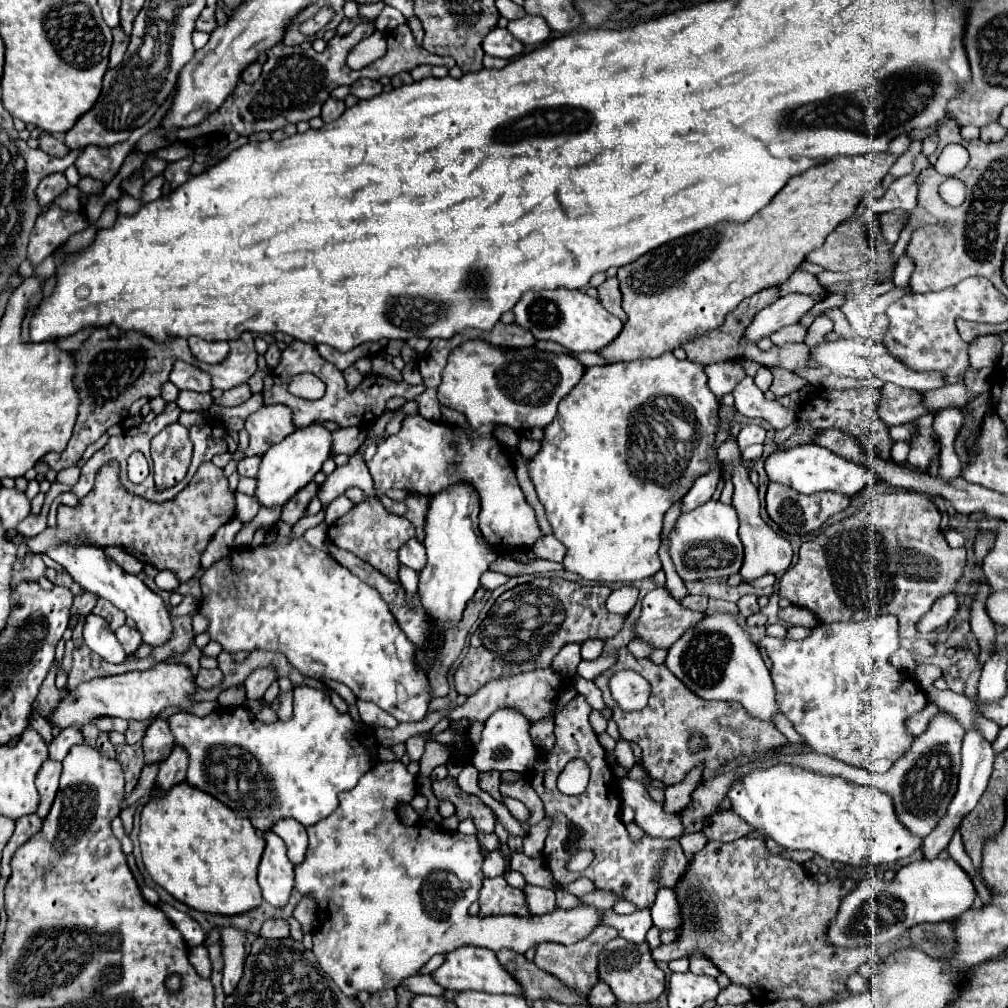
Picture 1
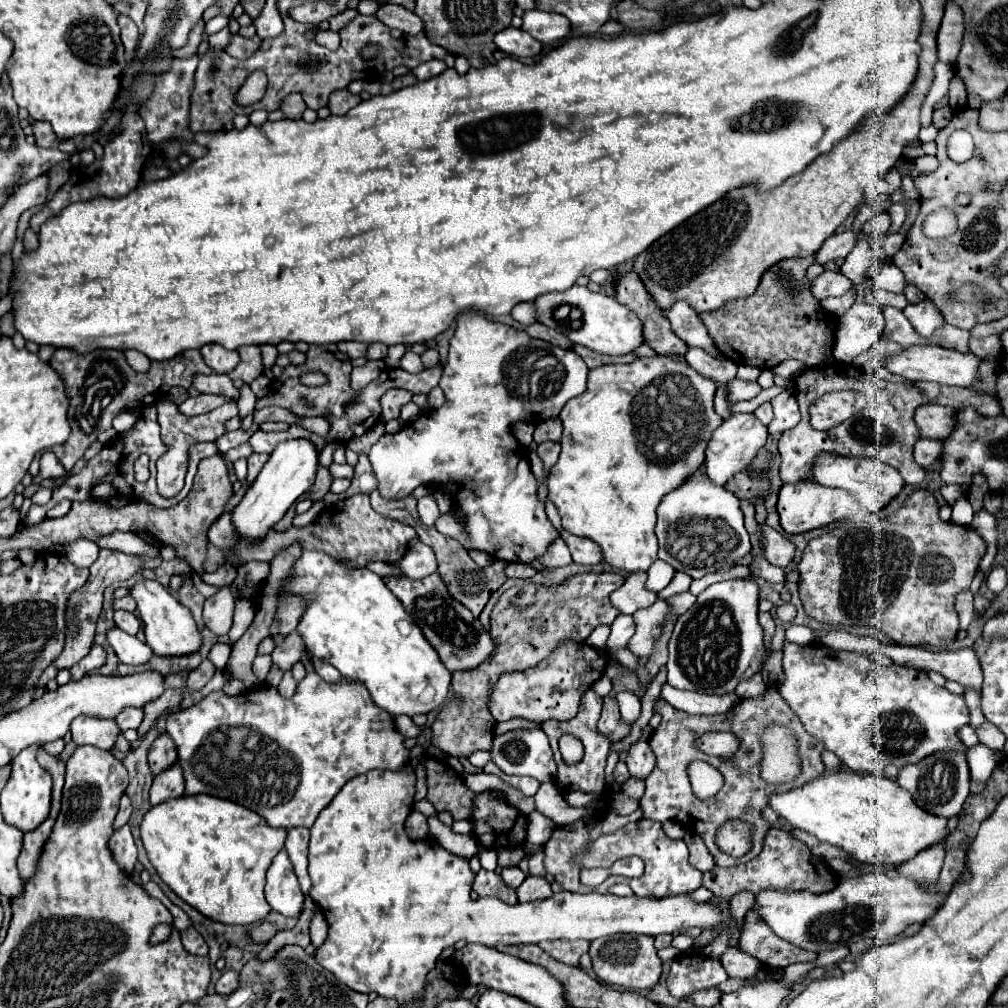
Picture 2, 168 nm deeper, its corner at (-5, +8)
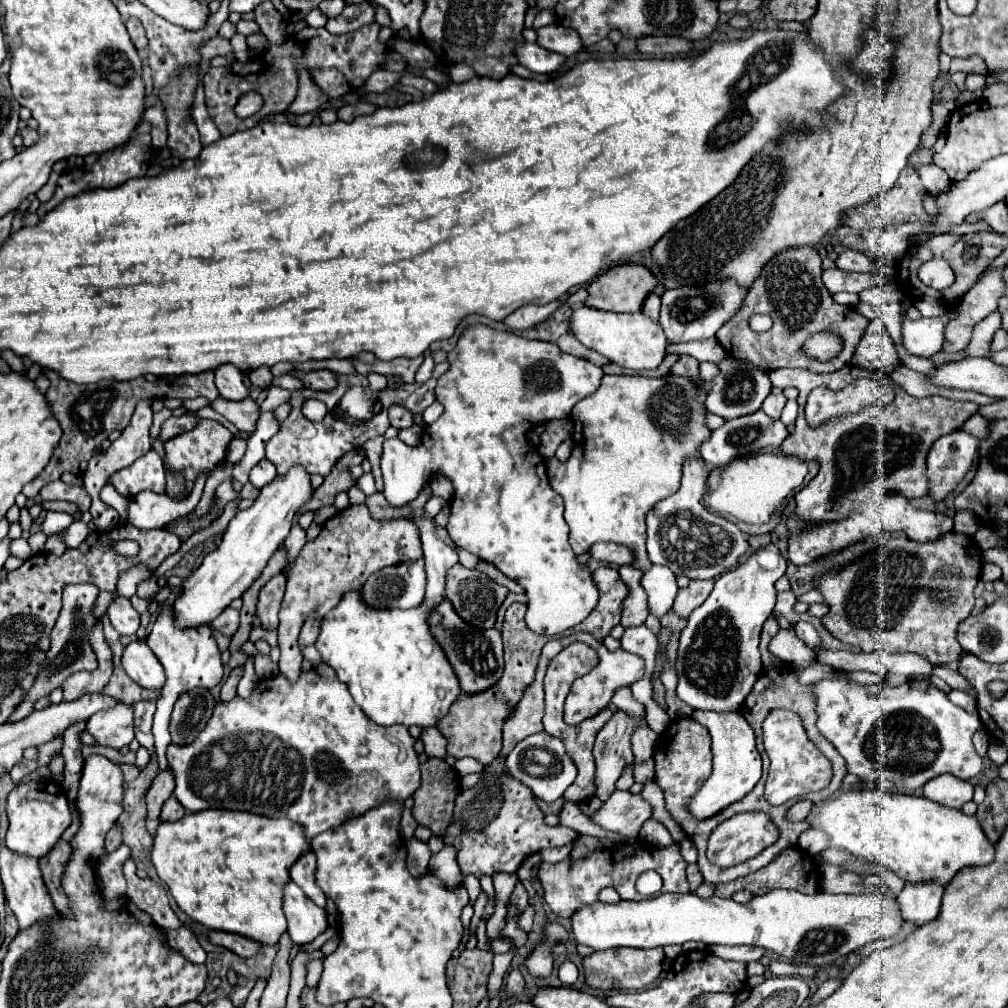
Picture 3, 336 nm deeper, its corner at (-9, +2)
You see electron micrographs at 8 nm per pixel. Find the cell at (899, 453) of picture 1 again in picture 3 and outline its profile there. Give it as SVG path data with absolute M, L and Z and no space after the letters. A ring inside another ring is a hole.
M955 430L937 438L927 456L927 494L941 502L945 500L957 484L963 480L971 468L975 454L979 450L979 440L963 430Z

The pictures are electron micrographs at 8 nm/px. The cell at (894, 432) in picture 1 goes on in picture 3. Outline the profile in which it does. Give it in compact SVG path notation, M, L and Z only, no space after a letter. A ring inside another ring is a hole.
M973 414L973 416L963 424L963 430L967 430L969 434L973 434L975 438L983 440L983 438L989 436L991 424L993 424L993 422L991 422L989 418L985 418L985 416L981 416L981 414Z

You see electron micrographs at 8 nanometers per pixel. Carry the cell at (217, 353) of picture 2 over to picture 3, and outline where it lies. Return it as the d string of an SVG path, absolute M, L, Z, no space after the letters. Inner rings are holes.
M219 366L219 370L215 370L215 384L219 396L225 400L239 402L249 396L247 386L243 384L243 374L235 370L235 366Z

